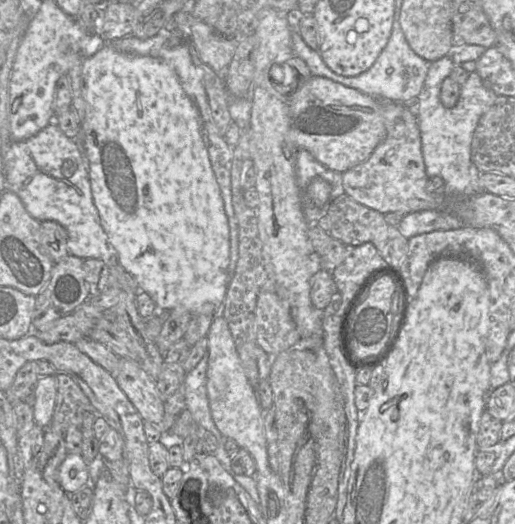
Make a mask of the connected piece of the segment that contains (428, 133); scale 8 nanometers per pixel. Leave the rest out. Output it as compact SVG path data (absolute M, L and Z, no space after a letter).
M450 55L430 64L424 87L416 100L416 114L427 177L439 176L444 180L445 196L467 198L486 192L480 183L481 172L471 159L471 143L480 118L497 102L498 95L487 88L474 71L461 85L457 104L446 108L441 102L441 88L454 66Z

